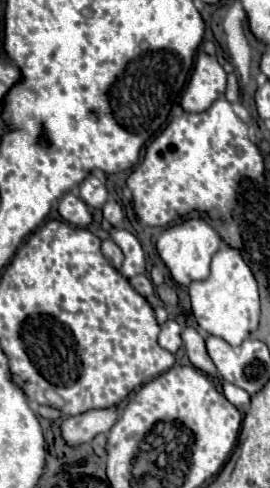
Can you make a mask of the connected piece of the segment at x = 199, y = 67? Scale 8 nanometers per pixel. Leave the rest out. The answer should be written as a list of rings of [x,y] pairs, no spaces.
[[[201,51],[197,55],[189,85],[183,93],[181,107],[187,113],[201,113],[209,109],[209,105],[225,93],[225,83],[227,75],[223,67],[217,63],[215,57]]]

